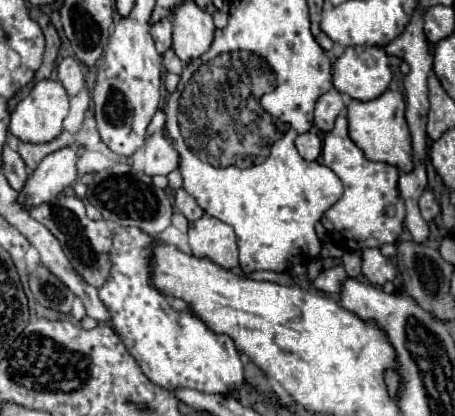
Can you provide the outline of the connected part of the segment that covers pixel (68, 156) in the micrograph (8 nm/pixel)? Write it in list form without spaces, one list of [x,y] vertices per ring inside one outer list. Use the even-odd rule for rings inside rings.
[[[61,148],[41,160],[37,170],[27,178],[23,190],[19,192],[19,204],[27,210],[45,204],[59,196],[67,186],[77,180],[77,150]]]

